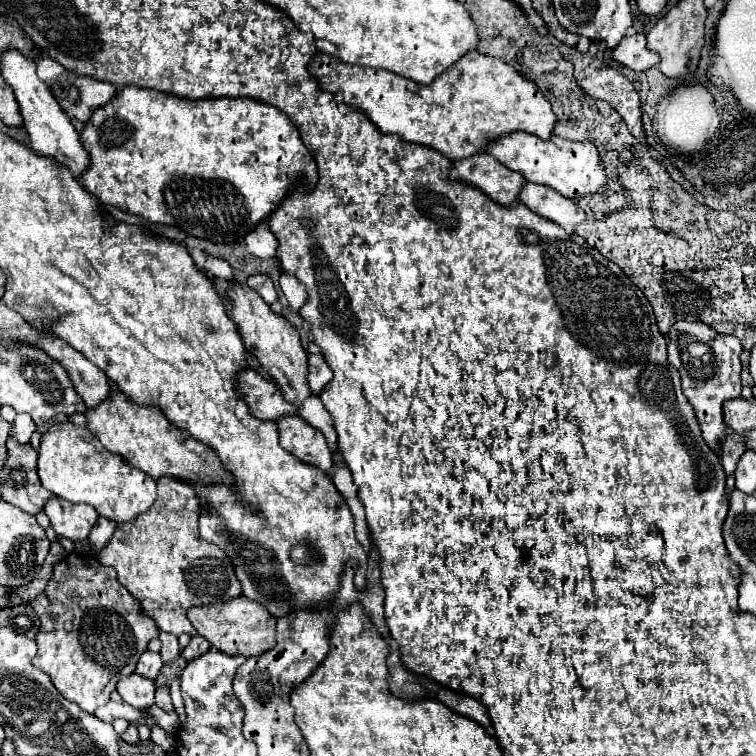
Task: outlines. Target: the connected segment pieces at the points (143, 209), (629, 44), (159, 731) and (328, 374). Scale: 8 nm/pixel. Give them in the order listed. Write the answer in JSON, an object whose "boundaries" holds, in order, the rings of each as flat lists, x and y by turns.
{"boundaries":[[[125,86,125,88,119,88,117,94,107,104,93,110,91,120,85,122,85,128,81,132,81,144,91,156,91,166,85,172,81,172,79,180,85,186,85,190,91,192,101,204,115,206,123,212,137,214,151,222,179,226,181,230,185,230,191,236,207,238,217,244,237,242,243,234,247,234,253,226,257,226,257,222,265,220,265,216,269,216,277,208,277,204,285,198,285,194,289,192,289,188,293,186,293,182,297,178,305,176,311,186,313,186,313,182,317,182,315,160,313,160,311,152,299,140,299,132,291,124,291,120,287,120,281,114,281,110,277,110,275,106,269,106,269,104,263,104,263,102,257,102,251,98,189,100,189,98,181,98,181,96,173,96,173,94,165,94,165,92,157,92,157,90,147,90,147,88,139,88,139,86]],[[645,34,625,36,613,50,613,58,631,70,647,70,657,66,657,52,649,52]],[[153,725,151,728,151,740,159,745,165,752,168,752,173,747,176,747,177,740,173,735,167,734,165,730,157,726]],[[309,354,309,374,307,374,307,382,313,394,319,394,323,390,323,386,333,378,331,368,327,366,327,362,323,360,323,356,319,354]]]}

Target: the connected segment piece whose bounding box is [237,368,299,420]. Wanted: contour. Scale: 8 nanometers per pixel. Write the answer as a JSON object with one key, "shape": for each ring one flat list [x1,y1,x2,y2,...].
{"shape":[[247,368,237,384,241,386,241,396,249,404,253,416,261,420,279,420,283,416,295,416,299,414,295,404,289,404,285,398,281,398,281,390,273,380,265,380,255,370]]}

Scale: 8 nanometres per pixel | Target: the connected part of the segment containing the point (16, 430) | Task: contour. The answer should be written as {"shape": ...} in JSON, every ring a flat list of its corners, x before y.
{"shape":[[17,414,17,420,13,422,13,434,21,444,27,444,35,430,37,430,37,426,33,424,29,414]]}

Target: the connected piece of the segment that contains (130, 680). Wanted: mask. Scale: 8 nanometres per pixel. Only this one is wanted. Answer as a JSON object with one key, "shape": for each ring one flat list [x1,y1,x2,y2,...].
{"shape":[[131,674,117,682,117,692,121,694,123,702,131,704,133,708,151,708,155,704,155,684,149,678]]}

